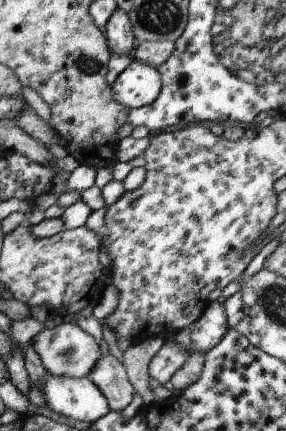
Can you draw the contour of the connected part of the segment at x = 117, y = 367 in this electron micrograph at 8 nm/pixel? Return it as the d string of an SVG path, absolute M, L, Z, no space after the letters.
M110 352L98 358L88 378L104 394L110 410L115 412L123 412L135 396L126 368Z

